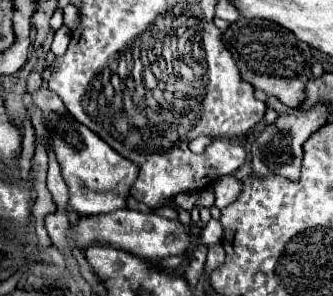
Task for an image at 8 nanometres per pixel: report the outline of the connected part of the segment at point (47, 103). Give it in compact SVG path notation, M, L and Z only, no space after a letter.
M42 88L32 94L32 98L38 110L30 116L30 122L36 128L36 140L48 138L48 146L52 146L56 152L56 158L62 166L62 176L70 188L68 210L78 212L80 216L92 216L128 208L126 200L130 198L130 188L138 178L138 166L116 154L116 150L112 150L92 130L76 122L56 92Z

